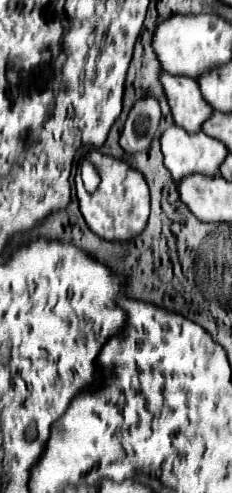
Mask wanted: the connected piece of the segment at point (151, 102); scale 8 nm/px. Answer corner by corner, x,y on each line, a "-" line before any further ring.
140,98
126,122
124,122
124,128
122,128
122,134
120,134
120,146
124,152
130,152
130,154
136,154
136,152
142,152
150,146
152,142
152,136
158,128
158,122
160,122
162,114
160,114
160,106
156,102
156,98

